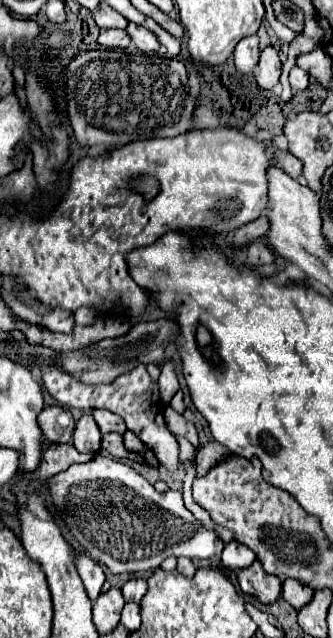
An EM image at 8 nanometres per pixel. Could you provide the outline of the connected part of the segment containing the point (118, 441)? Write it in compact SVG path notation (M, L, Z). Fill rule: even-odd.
M108 432L108 434L102 434L102 450L116 456L116 458L132 458L136 462L144 462L138 454L134 452L128 452L122 444L122 436L120 434L114 434L114 432Z

